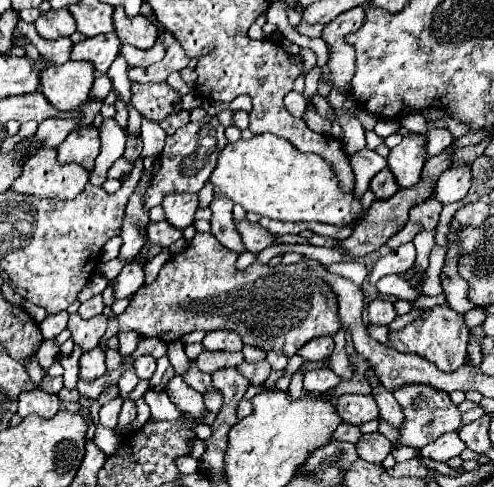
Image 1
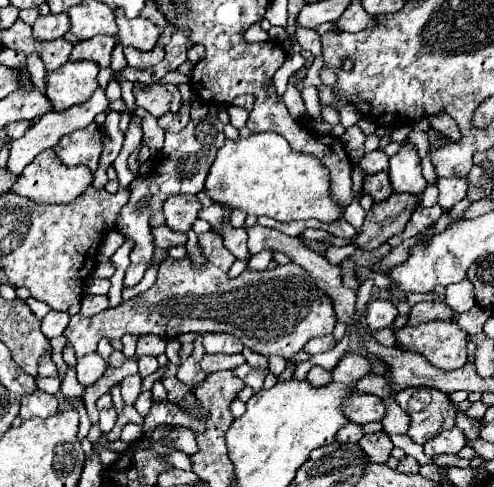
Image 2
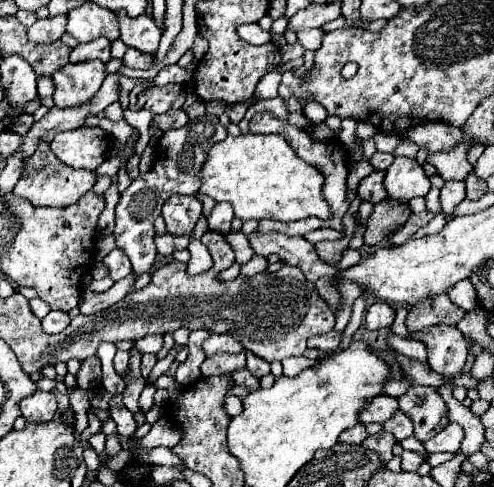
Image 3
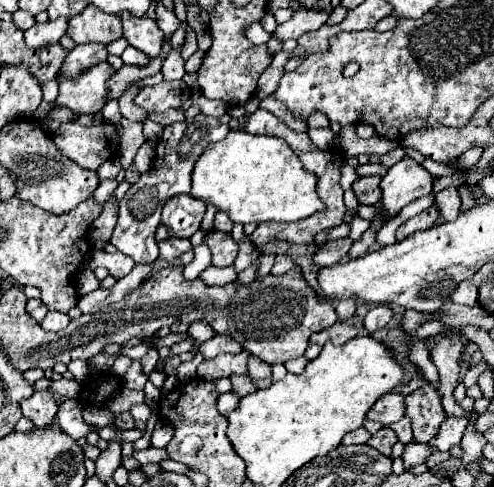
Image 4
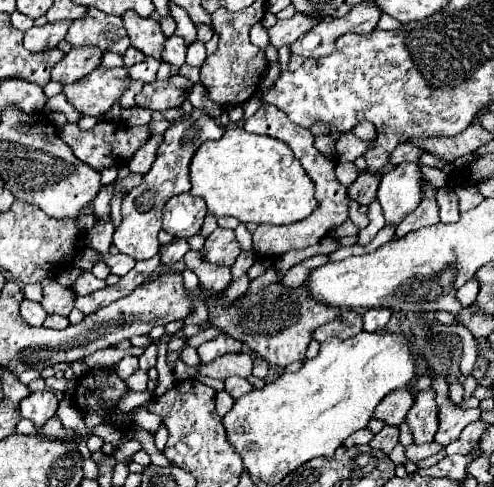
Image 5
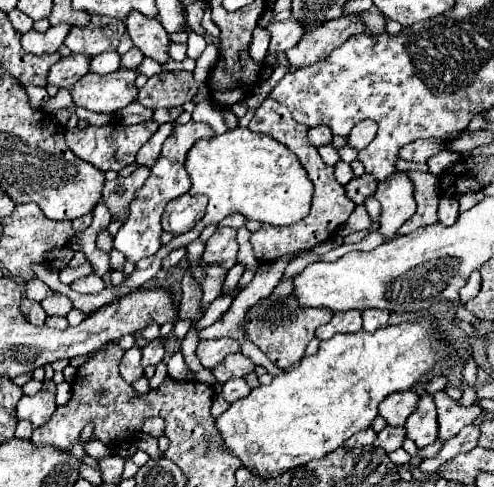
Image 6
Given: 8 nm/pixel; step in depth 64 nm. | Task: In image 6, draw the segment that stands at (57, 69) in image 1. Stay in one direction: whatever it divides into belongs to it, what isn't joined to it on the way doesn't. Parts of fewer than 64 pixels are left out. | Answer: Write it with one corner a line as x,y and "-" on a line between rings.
118,68
104,76
90,72
70,88
70,94
76,106
90,112
114,114
136,100
138,90
134,80
136,72
128,68

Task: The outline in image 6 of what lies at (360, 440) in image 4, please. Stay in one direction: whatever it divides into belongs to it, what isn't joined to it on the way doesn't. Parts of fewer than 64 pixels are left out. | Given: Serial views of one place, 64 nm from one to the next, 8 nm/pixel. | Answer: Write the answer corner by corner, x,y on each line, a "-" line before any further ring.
368,428
368,430
362,430
362,432
352,434
352,436
344,442
344,446
346,446
346,448
354,448
354,446
368,446
368,444
372,444
372,442
374,442
374,438
376,438
376,432
374,432
372,428

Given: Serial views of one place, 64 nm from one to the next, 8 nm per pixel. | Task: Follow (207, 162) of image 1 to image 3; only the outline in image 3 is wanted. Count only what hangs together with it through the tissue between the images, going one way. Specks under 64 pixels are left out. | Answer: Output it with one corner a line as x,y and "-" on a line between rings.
206,114
202,118
190,120
184,128
168,130
162,134
158,144
158,158
150,172
140,174
132,180
128,190
120,196
120,202
116,206
116,226
114,236
118,248
122,248
130,262
132,262
132,274
140,276
148,272
156,258
156,246
154,246
154,220
160,216
162,204
176,192
198,192
200,188
200,170
202,164
208,158
208,152
214,144
222,142
228,136
226,128
220,124
218,116

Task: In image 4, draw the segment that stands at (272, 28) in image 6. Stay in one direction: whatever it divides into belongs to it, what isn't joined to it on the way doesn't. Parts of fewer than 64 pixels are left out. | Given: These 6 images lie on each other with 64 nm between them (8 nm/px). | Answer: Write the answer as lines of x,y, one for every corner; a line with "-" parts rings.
300,8
292,14
292,18
284,24
280,24
274,32
276,38
288,40
288,38
300,38
304,32
318,30
322,24
326,24
330,16
330,10
310,10
310,8

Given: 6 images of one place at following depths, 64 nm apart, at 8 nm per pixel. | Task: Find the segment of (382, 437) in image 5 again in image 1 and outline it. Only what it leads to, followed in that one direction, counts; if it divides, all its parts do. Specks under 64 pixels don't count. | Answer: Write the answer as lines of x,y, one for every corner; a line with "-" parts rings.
380,432
362,434
356,444
356,450
362,460
372,462
372,464
382,464
382,460
392,452
392,442

